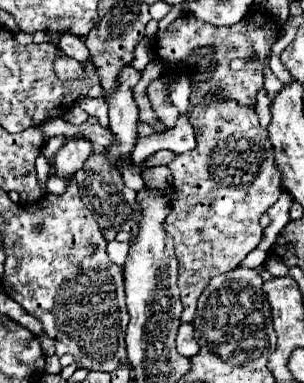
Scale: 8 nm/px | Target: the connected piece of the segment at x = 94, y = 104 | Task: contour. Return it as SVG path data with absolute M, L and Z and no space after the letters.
M99 97L99 99L79 99L79 107L85 109L89 115L97 117L103 128L109 128L108 105L103 97Z

